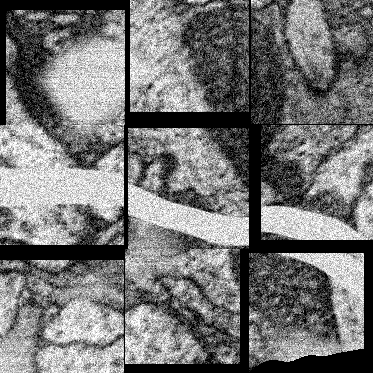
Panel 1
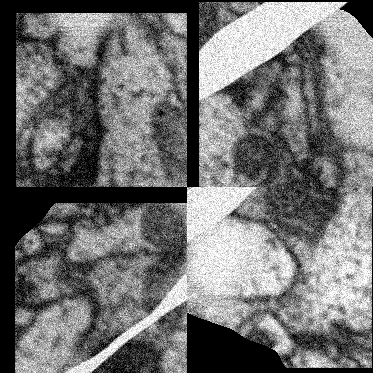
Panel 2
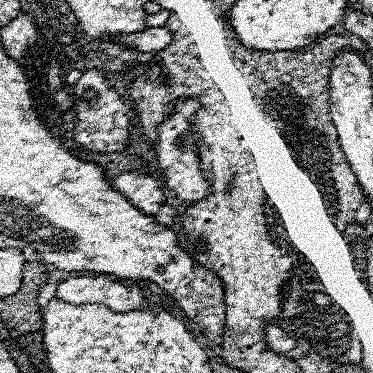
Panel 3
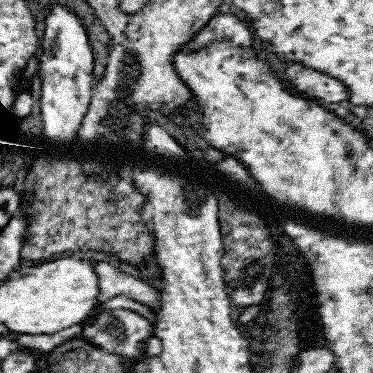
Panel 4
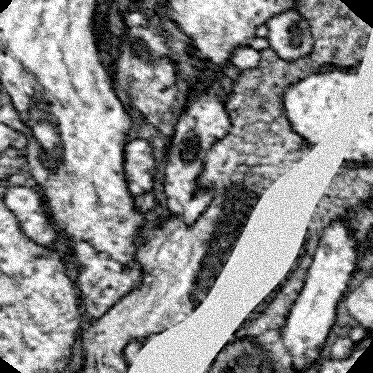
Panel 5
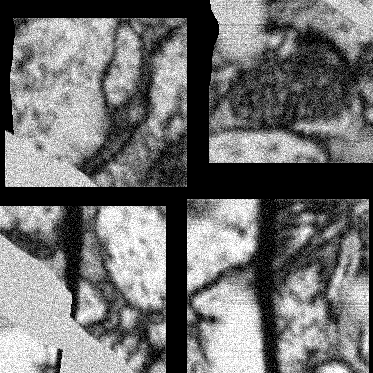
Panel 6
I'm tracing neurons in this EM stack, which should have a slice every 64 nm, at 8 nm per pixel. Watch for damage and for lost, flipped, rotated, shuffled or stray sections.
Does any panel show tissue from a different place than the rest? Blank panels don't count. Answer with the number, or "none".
none

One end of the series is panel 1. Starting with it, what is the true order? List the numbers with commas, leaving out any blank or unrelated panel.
1, 2, 6, 3, 5, 4

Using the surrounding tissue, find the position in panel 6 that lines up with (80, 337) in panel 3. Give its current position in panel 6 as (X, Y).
(81, 42)

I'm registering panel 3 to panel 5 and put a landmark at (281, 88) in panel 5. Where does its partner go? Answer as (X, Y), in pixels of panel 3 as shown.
(236, 25)

